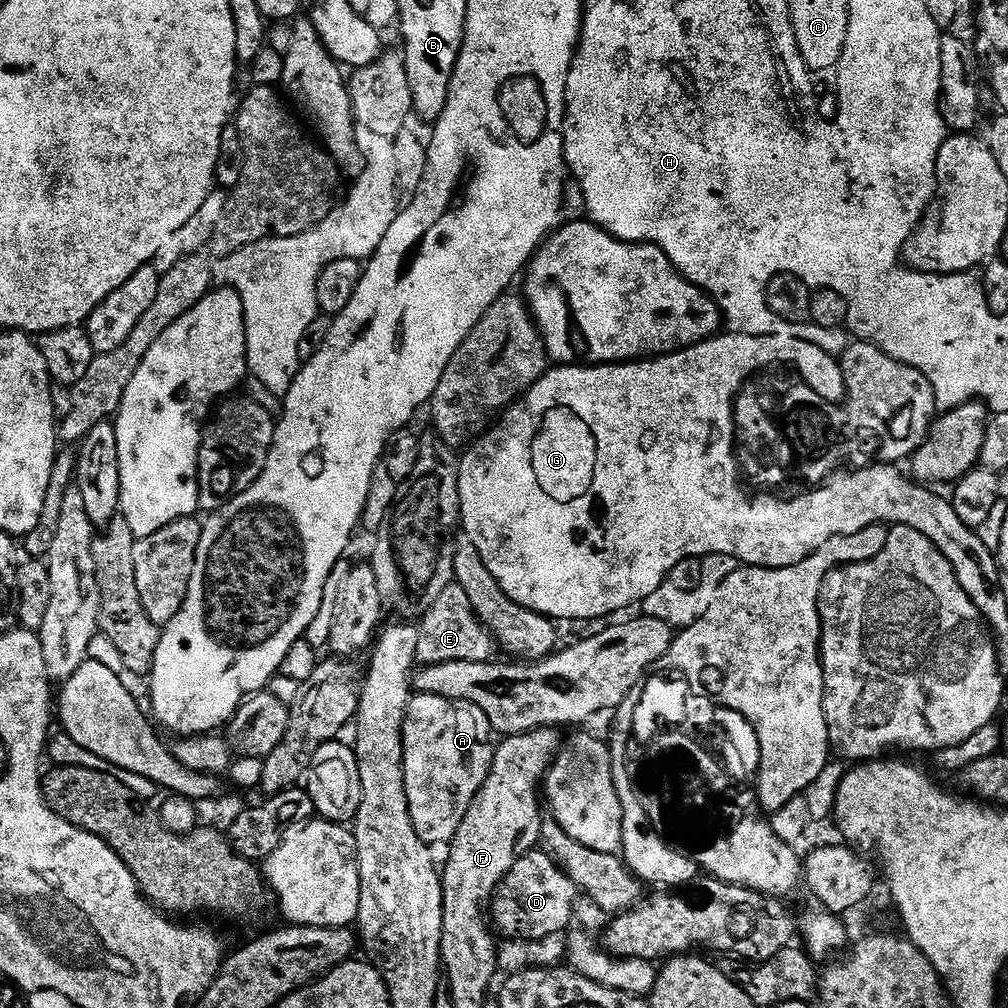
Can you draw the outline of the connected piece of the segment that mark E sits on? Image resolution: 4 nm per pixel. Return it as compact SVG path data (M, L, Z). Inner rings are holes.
M453 582L438 594L434 606L424 613L419 625L420 641L416 659L421 665L435 666L450 662L489 662L493 659L494 641L482 621L474 614L466 590Z

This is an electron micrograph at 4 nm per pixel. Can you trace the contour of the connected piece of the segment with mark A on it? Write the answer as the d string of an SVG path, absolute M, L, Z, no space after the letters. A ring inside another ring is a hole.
M416 694L408 701L402 746L406 802L410 806L414 830L426 845L447 845L454 834L458 834L458 826L462 826L462 818L466 818L466 810L470 810L474 798L488 777L494 751L494 733L490 718L486 718L486 714L482 714L482 710L478 710L478 706L473 704L447 700L444 696Z

